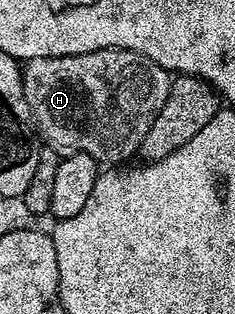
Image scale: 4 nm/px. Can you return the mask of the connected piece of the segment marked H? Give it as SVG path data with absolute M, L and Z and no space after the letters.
M100 49L79 55L31 59L24 62L21 78L27 103L33 112L33 124L40 140L48 148L58 155L91 155L91 159L102 166L117 167L128 162L125 160L140 150L147 131L151 131L151 123L155 123L155 115L163 111L163 103L167 103L169 94L171 74L169 70L159 67L159 63L135 51Z

